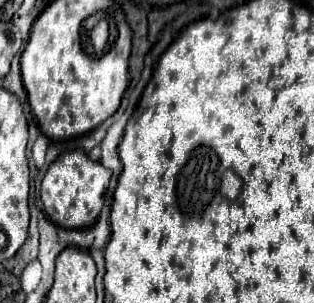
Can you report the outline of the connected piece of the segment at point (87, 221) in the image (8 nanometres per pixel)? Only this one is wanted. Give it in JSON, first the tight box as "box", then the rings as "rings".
{"box":[40,150,112,228],"rings":[[[72,150],[60,154],[48,168],[40,186],[40,200],[44,214],[50,222],[62,228],[86,228],[92,226],[104,206],[104,192],[110,182],[112,172],[100,162],[94,162],[86,156],[84,150]]]}

